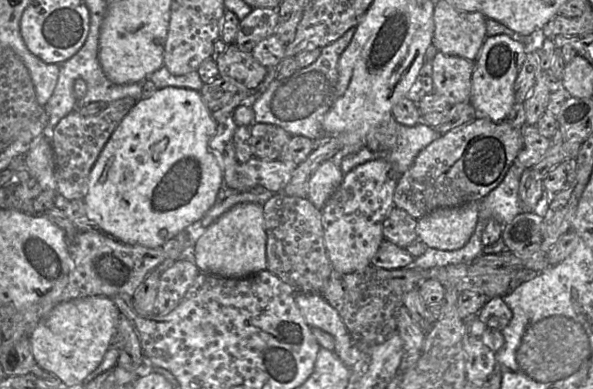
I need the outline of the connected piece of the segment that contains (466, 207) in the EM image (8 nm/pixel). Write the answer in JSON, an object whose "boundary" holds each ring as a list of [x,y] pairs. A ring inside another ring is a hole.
{"boundary":[[[478,201],[436,209],[418,220],[417,239],[428,248],[447,251],[460,249],[473,234],[478,216]]]}

